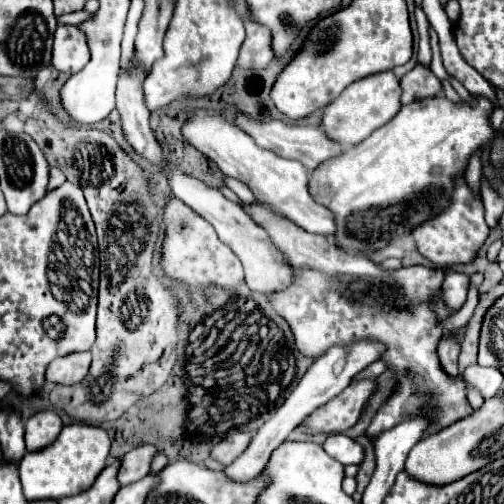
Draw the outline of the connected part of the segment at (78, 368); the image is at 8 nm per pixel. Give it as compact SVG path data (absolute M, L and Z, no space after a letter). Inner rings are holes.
M71 352L67 356L55 358L45 372L45 378L55 384L77 384L81 382L91 364L91 352Z

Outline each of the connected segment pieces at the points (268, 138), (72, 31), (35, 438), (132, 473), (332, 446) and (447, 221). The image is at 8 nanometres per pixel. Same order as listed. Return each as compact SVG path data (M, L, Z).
M241 110L235 112L235 126L239 126L243 132L247 132L255 140L255 144L259 144L261 148L267 148L267 150L271 150L283 158L297 160L307 170L317 168L317 164L325 162L327 158L341 154L341 150L343 150L337 142L327 140L325 132L317 126L297 126L297 124L283 122L283 120L251 120L251 116L247 116Z
M59 24L53 44L53 66L59 72L75 74L87 64L87 60L89 52L85 32L79 26Z
M43 410L33 414L25 424L25 444L29 452L37 452L47 448L63 430L63 422L57 412Z
M145 444L145 446L137 446L131 452L127 452L125 456L121 456L121 468L119 468L119 476L117 476L119 484L127 486L131 482L145 478L151 472L149 466L151 466L151 460L155 454L157 454L155 446Z
M329 434L323 448L331 458L339 460L341 464L355 464L363 460L363 448L343 434Z
M457 178L451 204L447 206L447 210L417 226L411 232L411 236L417 242L417 250L439 266L449 268L451 264L457 264L457 262L471 262L477 250L481 248L481 244L485 242L485 238L489 236L489 226L485 224L485 218L483 218L483 202L469 190L465 178Z

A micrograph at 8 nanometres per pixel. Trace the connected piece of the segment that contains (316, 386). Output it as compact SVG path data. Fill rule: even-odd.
M361 340L361 342L355 342L353 346L345 346L345 348L331 348L325 356L319 356L311 368L307 370L307 374L303 376L303 380L297 384L297 388L289 394L289 398L281 404L281 408L275 412L275 416L271 420L267 420L253 436L251 444L247 446L247 450L235 458L233 464L225 466L225 474L229 480L235 480L235 482L247 482L247 480L253 480L261 470L263 466L267 464L271 452L283 442L287 440L287 436L291 434L291 430L295 430L303 420L305 416L309 416L315 408L327 404L333 396L337 396L339 392L343 392L343 388L347 388L347 384L351 384L351 378L361 372L365 366L369 366L371 362L379 360L379 356L383 354L383 344L379 342L371 342L371 340Z

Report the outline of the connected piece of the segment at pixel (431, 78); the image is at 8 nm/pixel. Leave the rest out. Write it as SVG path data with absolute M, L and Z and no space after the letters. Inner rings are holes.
M417 64L411 72L407 72L401 78L401 88L403 88L401 102L409 104L415 100L437 96L441 92L441 82L431 72L431 68L423 68L423 64Z

